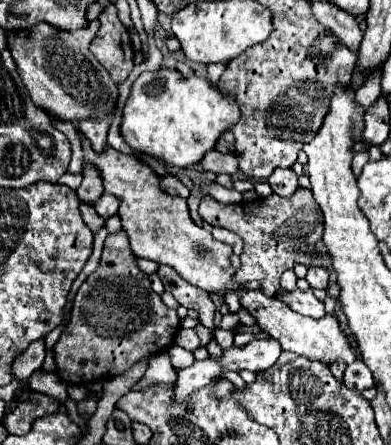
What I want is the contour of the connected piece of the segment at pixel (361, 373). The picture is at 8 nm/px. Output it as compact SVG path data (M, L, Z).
M358 359L354 363L350 363L344 371L344 385L352 391L358 391L362 393L364 389L370 389L374 387L374 377L370 373L370 369Z

